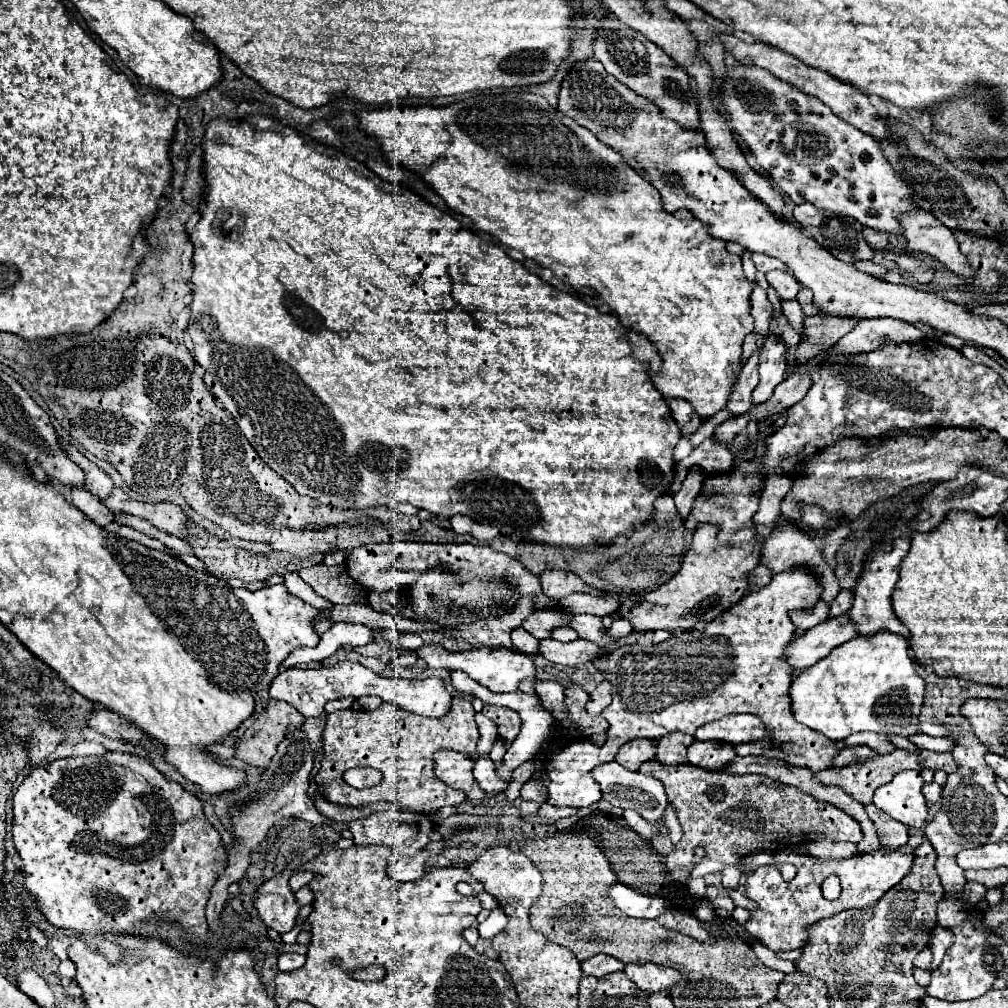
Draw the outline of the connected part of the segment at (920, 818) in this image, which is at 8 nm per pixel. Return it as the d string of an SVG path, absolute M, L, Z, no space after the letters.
M900 772L896 774L896 780L893 779L875 791L873 804L910 828L922 828L928 814L928 806L920 792L922 784L924 780L920 772Z

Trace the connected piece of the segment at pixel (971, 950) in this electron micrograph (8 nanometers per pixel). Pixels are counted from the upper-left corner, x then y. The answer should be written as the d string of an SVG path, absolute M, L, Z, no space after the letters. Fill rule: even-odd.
M980 908L974 914L980 920L980 928L974 928L970 920L964 920L962 924L950 928L950 932L954 934L954 940L952 940L952 946L946 950L940 968L931 972L931 981L926 987L928 996L948 1000L948 1002L960 1002L960 1000L972 1000L976 996L982 996L992 988L998 972L990 970L990 966L984 962L984 956L992 952L994 944L988 942L986 936L994 932L984 924L984 914ZM958 960L962 960L962 964Z

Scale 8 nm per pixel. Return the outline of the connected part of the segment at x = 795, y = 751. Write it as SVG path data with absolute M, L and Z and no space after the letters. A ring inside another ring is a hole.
M804 568L780 572L772 576L768 586L750 592L748 596L744 596L744 600L728 608L728 612L722 612L716 620L708 622L702 628L702 632L700 628L692 628L686 632L686 638L682 632L678 636L664 640L662 644L616 646L606 650L602 656L592 658L594 668L600 670L606 676L606 680L612 684L612 704L604 710L604 716L610 724L608 740L602 748L598 748L587 739L571 741L556 754L556 758L552 760L552 770L548 772L550 804L584 808L600 802L602 792L598 782L592 778L592 770L604 762L612 762L622 744L634 738L662 738L672 732L694 734L696 728L700 728L702 724L724 718L728 714L756 714L762 720L767 732L762 740L736 745L736 756L764 756L770 760L786 762L788 766L794 768L808 768L812 772L820 772L832 768L834 756L846 746L858 746L858 744L870 746L878 754L894 752L896 746L888 740L888 736L880 736L872 732L858 732L848 736L848 740L840 740L840 744L832 744L832 740L824 740L824 736L810 732L810 728L804 728L804 724L796 724L790 712L788 688L792 682L792 668L782 660L782 650L794 638L794 624L790 622L788 612L808 608L810 604L814 604L820 596L820 590L822 588L816 582L816 578Z

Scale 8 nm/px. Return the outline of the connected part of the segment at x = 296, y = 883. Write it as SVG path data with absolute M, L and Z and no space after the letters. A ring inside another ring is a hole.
M302 870L302 872L294 872L294 874L292 874L292 880L290 880L292 890L298 892L298 890L300 890L302 886L306 886L310 880L312 880L312 872L304 872L304 870Z

